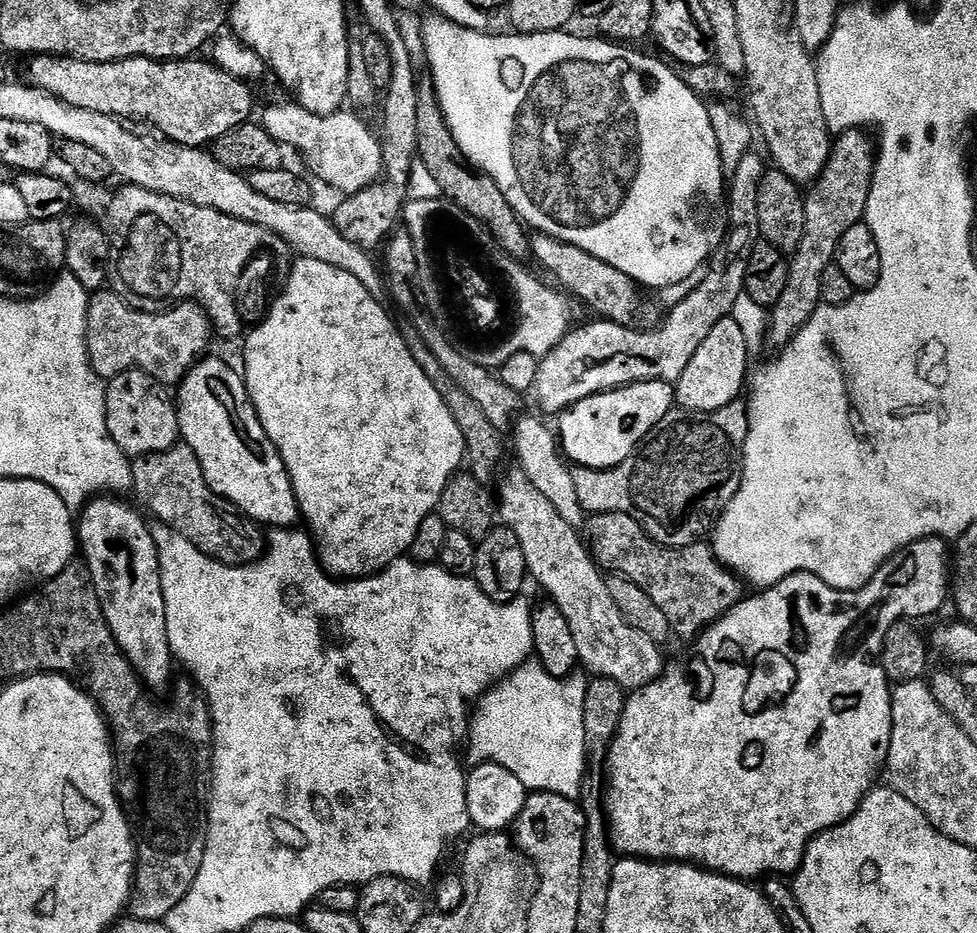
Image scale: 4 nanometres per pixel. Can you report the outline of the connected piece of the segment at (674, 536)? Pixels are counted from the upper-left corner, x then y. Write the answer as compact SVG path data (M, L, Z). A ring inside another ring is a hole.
M737 398L732 403L727 404L725 408L720 408L716 412L698 412L689 415L689 420L680 420L673 428L665 427L659 434L653 435L633 455L631 460L622 462L613 468L580 468L575 473L577 494L580 499L580 506L584 508L585 513L599 514L602 512L621 512L627 516L632 516L643 526L648 535L654 537L659 544L665 544L668 548L684 548L687 544L697 543L701 538L709 535L710 529L715 525L721 512L727 508L728 503L735 498L740 489L740 484L746 478L746 457L744 455L744 441L748 439L748 421L750 419L749 409L746 407L745 401Z

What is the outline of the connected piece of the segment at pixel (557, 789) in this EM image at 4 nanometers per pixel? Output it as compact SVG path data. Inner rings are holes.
M536 662L517 669L507 680L501 680L475 709L466 737L467 763L501 764L533 793L553 792L579 801L588 776L590 753L588 726L584 721L588 685L589 681L580 674L571 678L551 676Z

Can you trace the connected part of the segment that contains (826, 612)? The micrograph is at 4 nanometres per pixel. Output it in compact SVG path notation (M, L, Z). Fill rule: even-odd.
M939 536L914 542L904 549L887 571L875 576L872 583L864 588L853 592L838 590L813 572L799 572L773 584L771 588L757 591L757 596L747 595L697 639L701 640L696 644L696 653L689 658L685 668L665 671L653 684L633 691L628 696L628 705L620 719L620 730L610 745L610 755L607 757L612 767L612 789L608 792L606 808L610 813L610 843L613 849L624 858L695 862L711 872L745 882L756 882L759 876L772 878L784 874L780 872L795 873L803 864L812 840L857 815L864 797L877 787L879 780L876 779L880 772L882 776L885 771L888 754L893 749L894 689L882 663L887 636L905 618L932 616L943 610L947 600L949 603L950 589L954 584L954 552L950 544L948 548L948 544L947 539Z

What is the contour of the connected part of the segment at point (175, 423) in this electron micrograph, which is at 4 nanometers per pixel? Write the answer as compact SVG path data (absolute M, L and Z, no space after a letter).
M137 370L135 372L123 372L120 376L111 377L110 383L106 388L108 397L108 430L118 442L120 449L127 452L129 457L143 458L149 456L151 452L165 452L177 447L178 441L181 439L180 410L173 393L171 396L167 391L171 392L161 381L148 372Z

